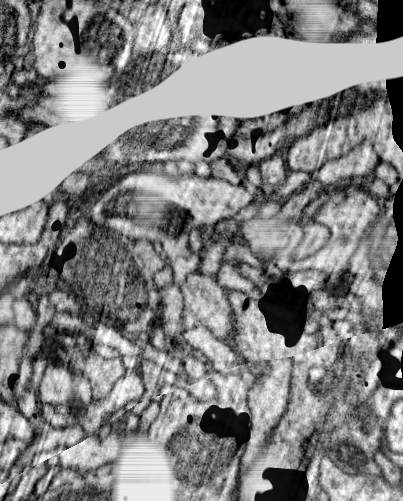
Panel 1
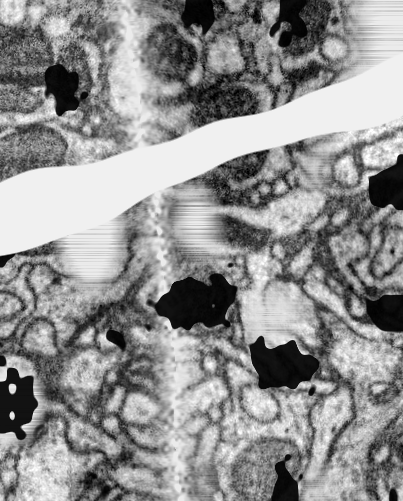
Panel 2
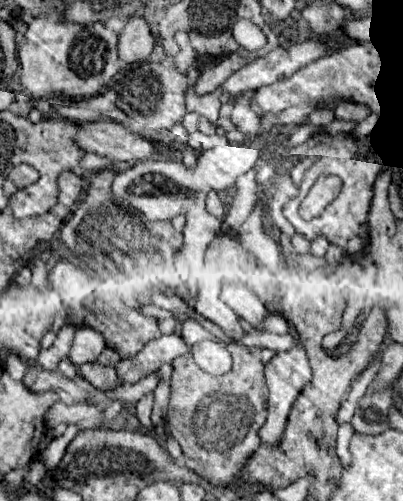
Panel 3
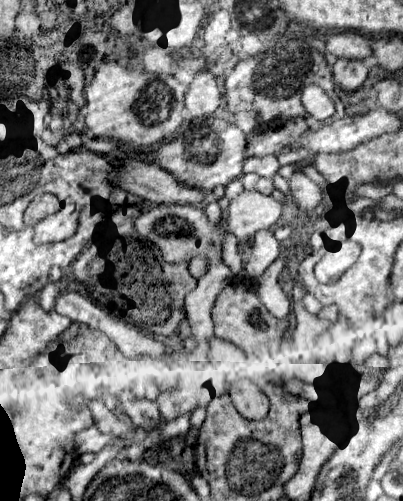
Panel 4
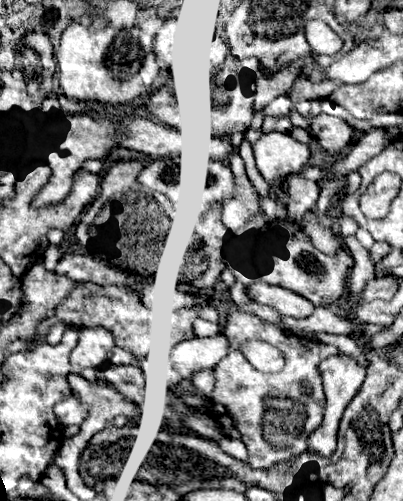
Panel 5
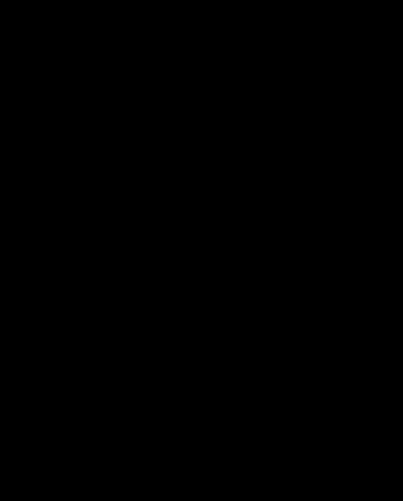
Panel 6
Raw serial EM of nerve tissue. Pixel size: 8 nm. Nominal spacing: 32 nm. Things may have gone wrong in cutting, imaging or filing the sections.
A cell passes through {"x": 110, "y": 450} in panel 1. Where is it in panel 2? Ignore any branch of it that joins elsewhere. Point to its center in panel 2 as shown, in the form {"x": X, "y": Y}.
{"x": 132, "y": 478}

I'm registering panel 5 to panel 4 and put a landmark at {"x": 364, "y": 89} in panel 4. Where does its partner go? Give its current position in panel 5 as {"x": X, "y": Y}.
{"x": 370, "y": 16}

